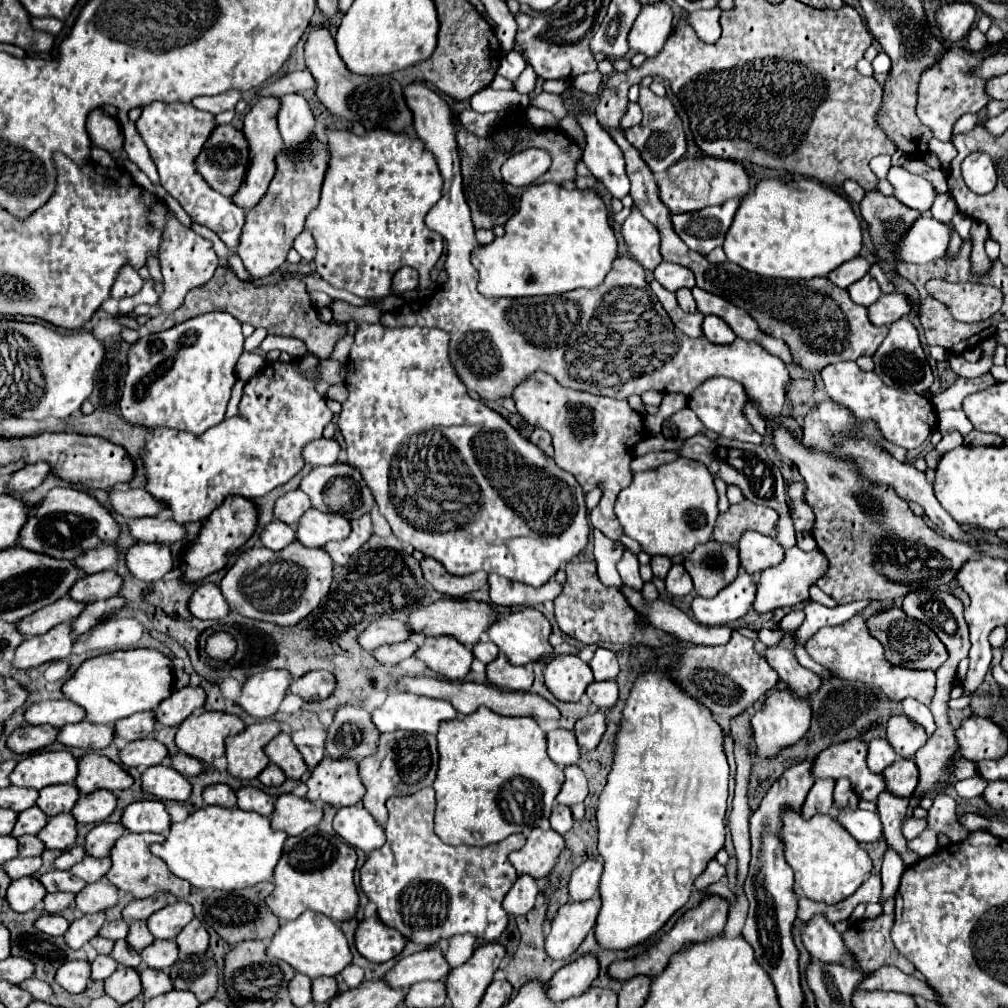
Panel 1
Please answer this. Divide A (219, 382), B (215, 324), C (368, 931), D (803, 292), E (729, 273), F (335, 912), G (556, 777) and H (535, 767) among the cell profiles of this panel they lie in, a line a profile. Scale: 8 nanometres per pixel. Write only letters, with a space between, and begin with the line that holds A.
A B
C
D E
F
G H

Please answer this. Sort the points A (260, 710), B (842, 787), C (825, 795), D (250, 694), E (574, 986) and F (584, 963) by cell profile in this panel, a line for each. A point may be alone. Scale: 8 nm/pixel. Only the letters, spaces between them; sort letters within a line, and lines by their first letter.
A D
B
C
E F

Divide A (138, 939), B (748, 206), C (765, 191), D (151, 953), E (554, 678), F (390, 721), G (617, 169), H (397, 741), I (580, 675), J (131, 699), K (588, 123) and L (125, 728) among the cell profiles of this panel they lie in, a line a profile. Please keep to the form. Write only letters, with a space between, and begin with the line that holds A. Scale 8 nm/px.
A
B C
D
E I
F
G K
H
J
L

